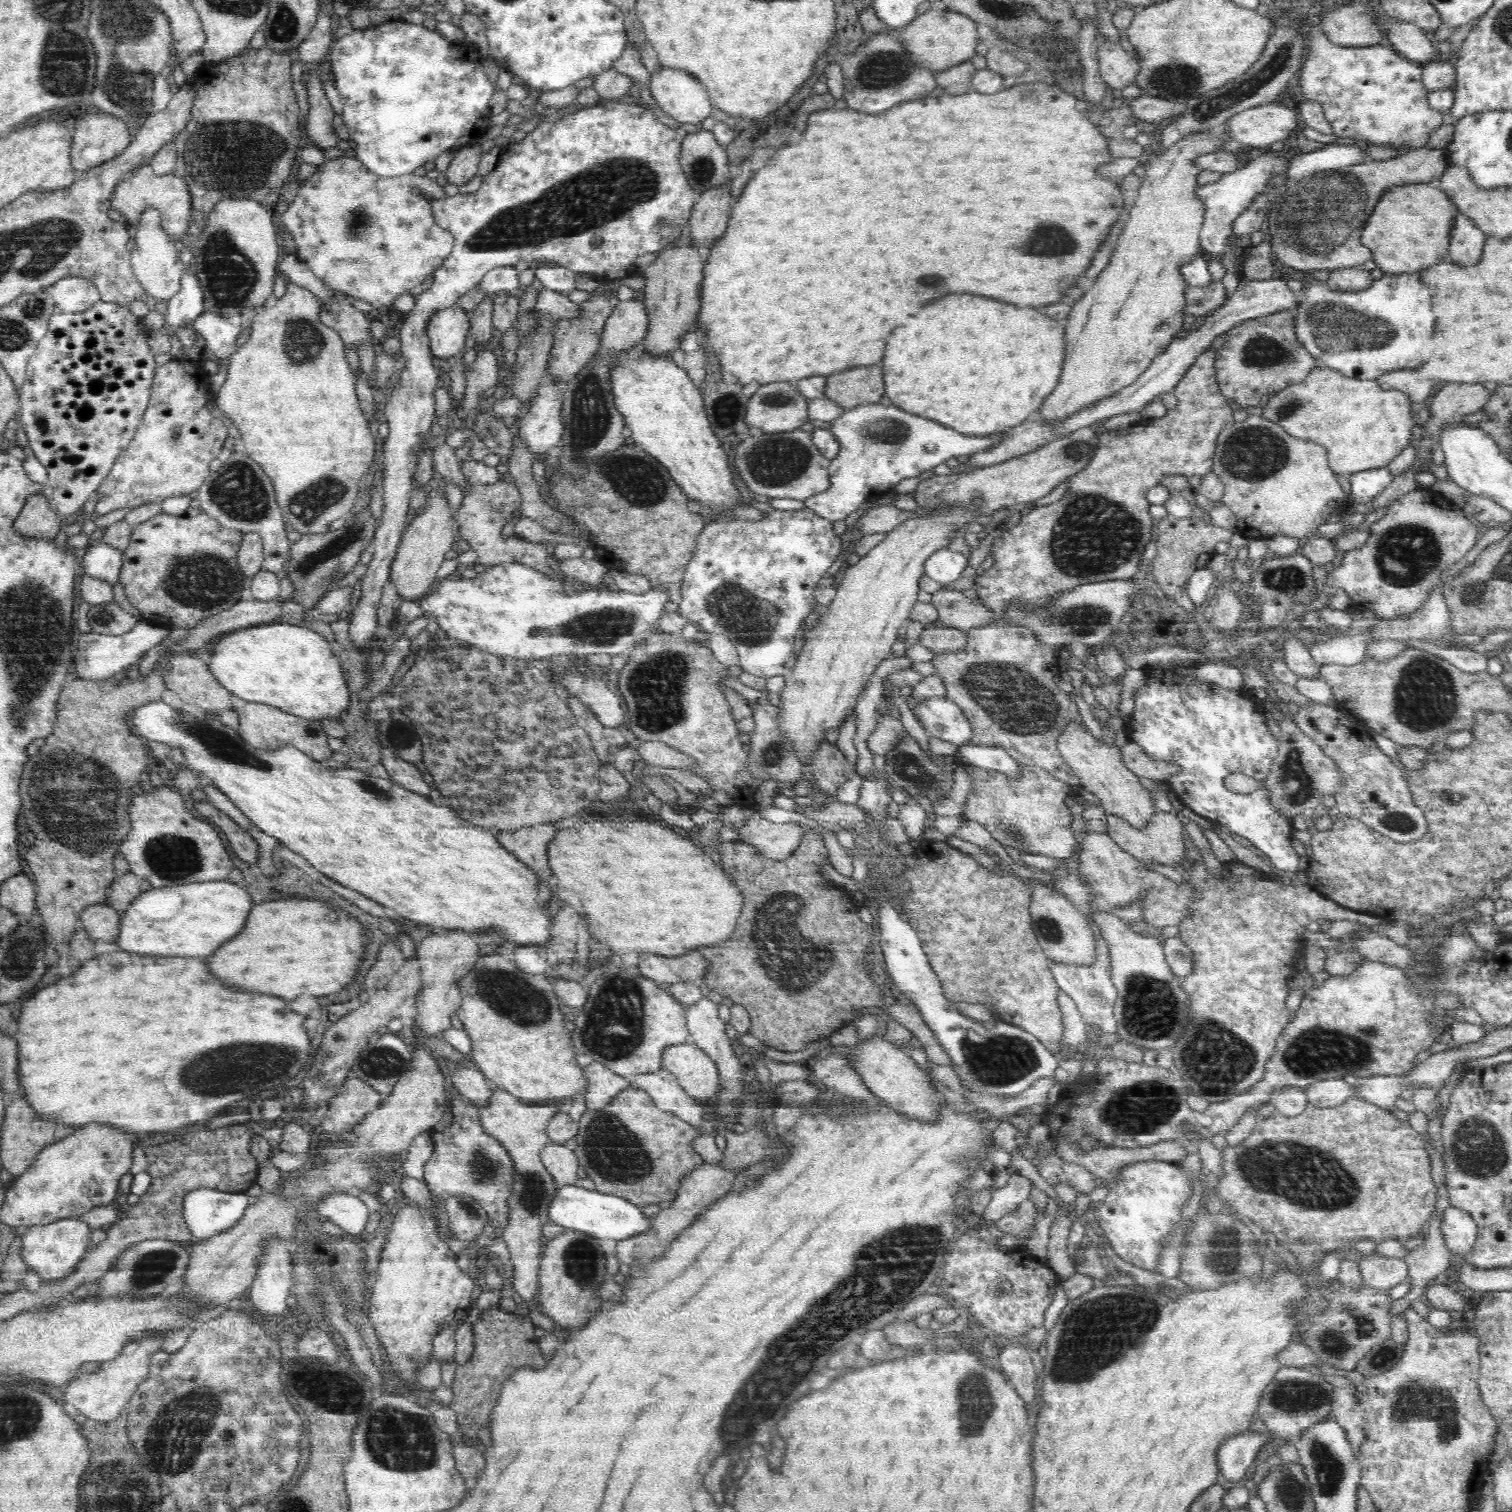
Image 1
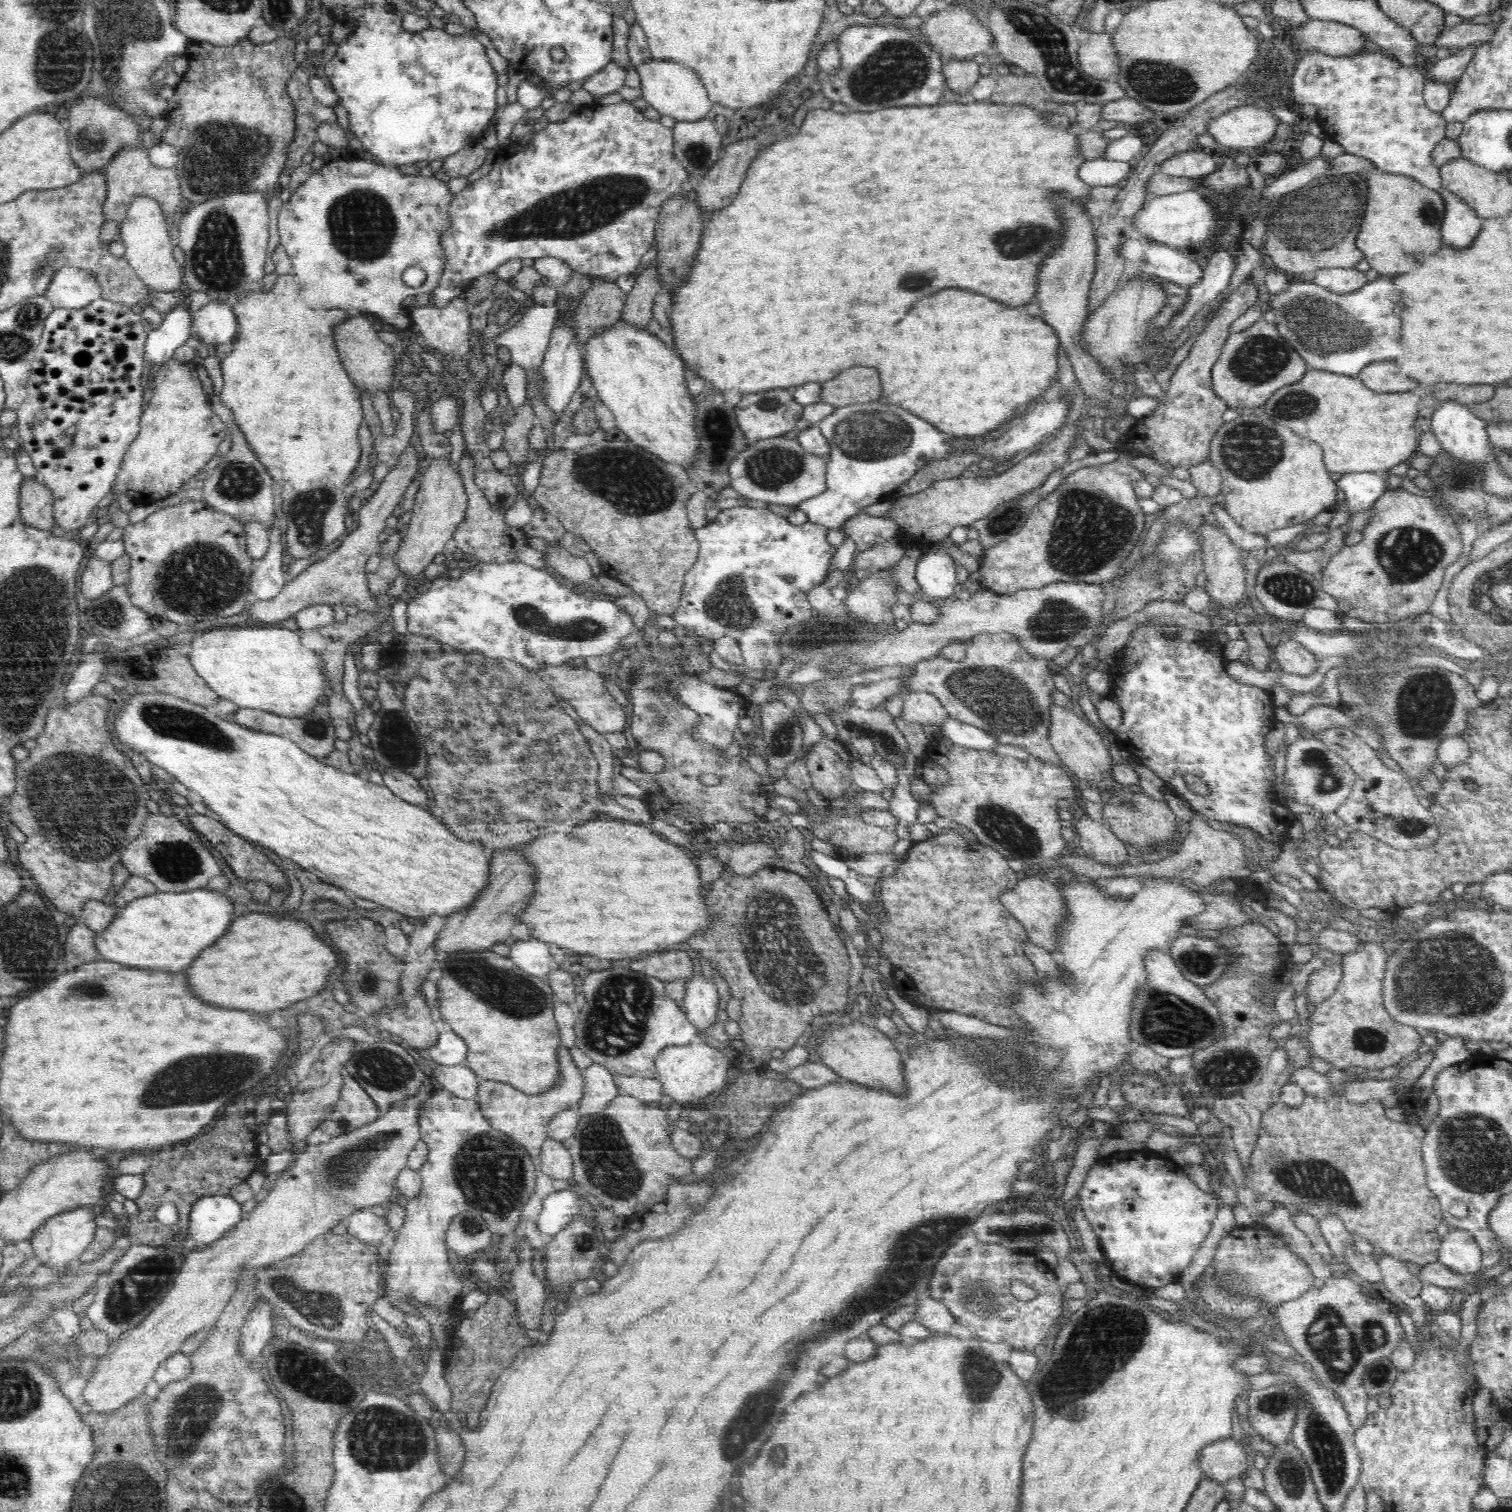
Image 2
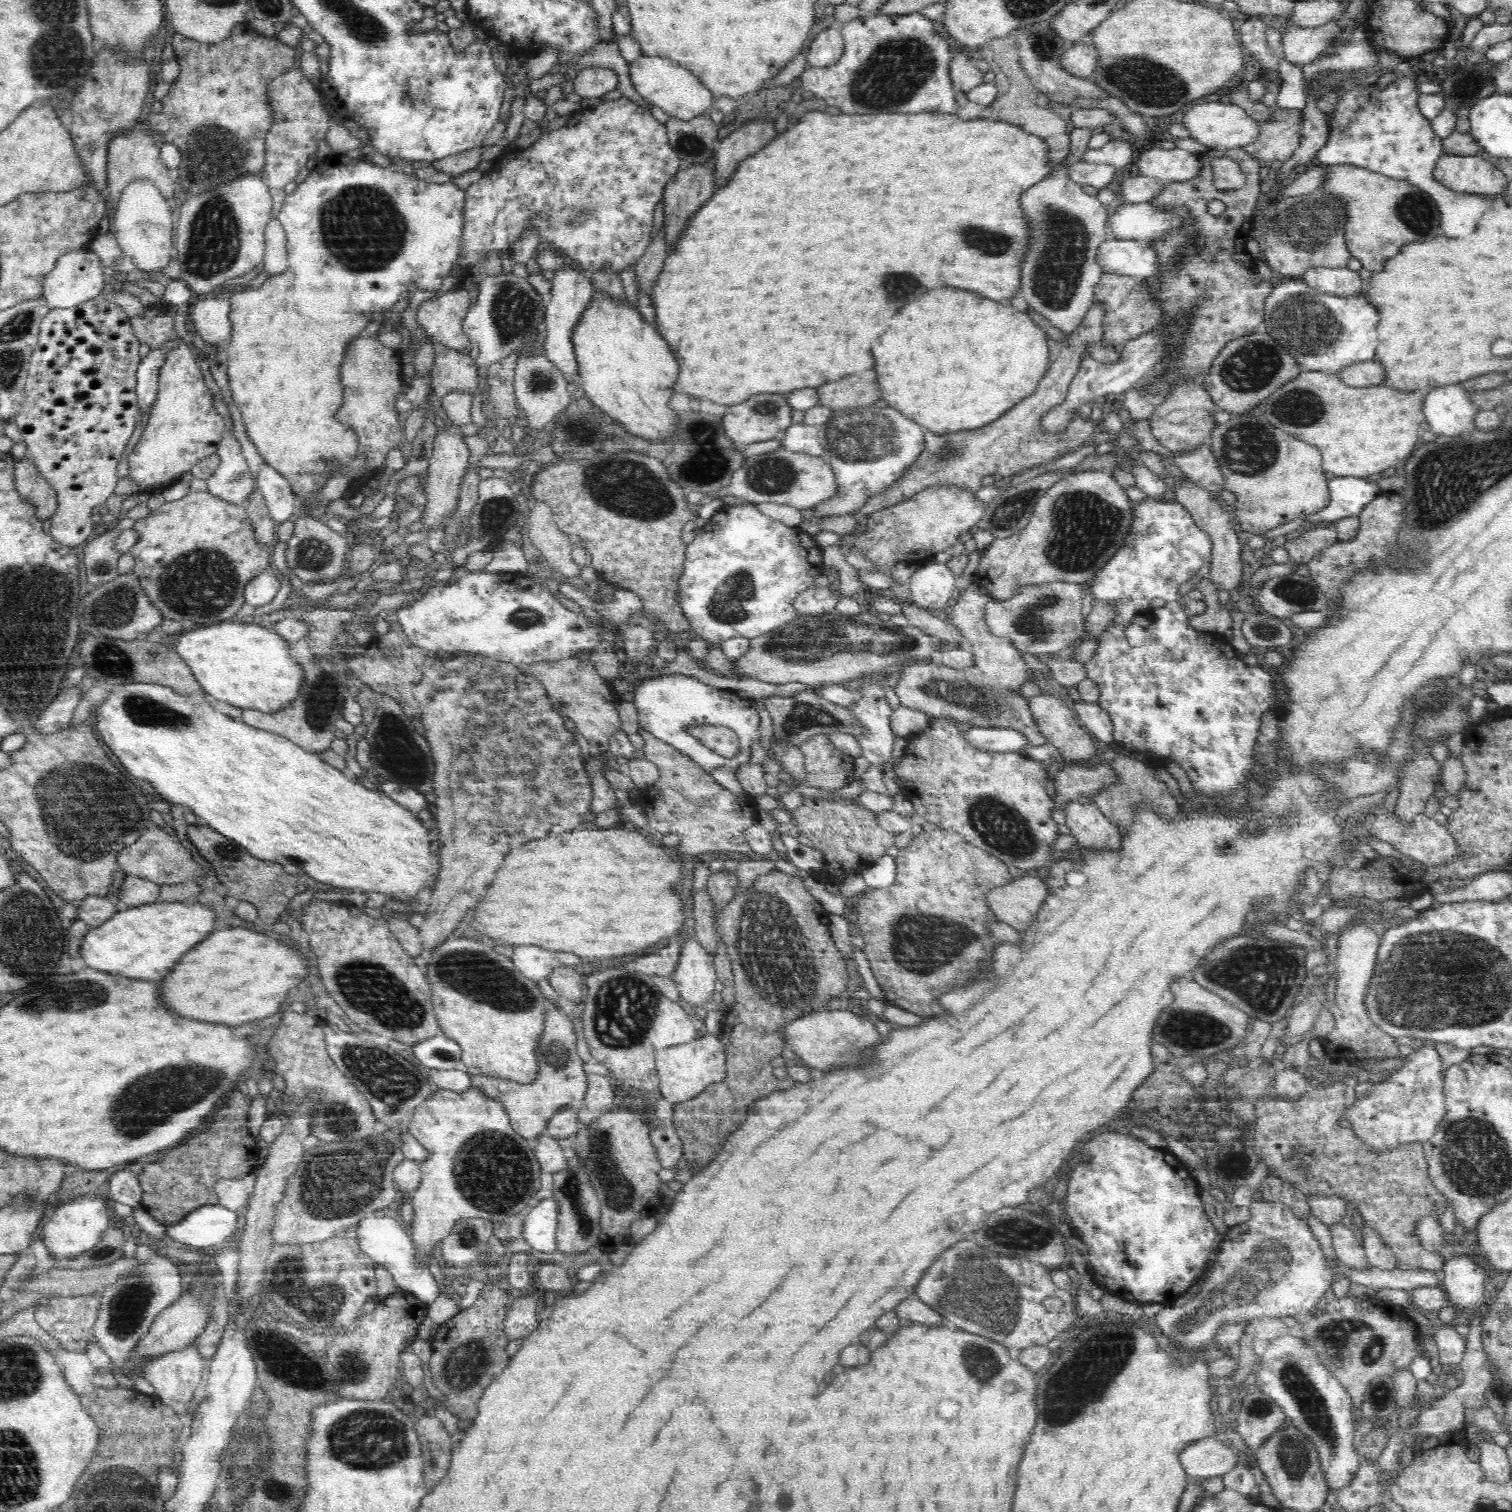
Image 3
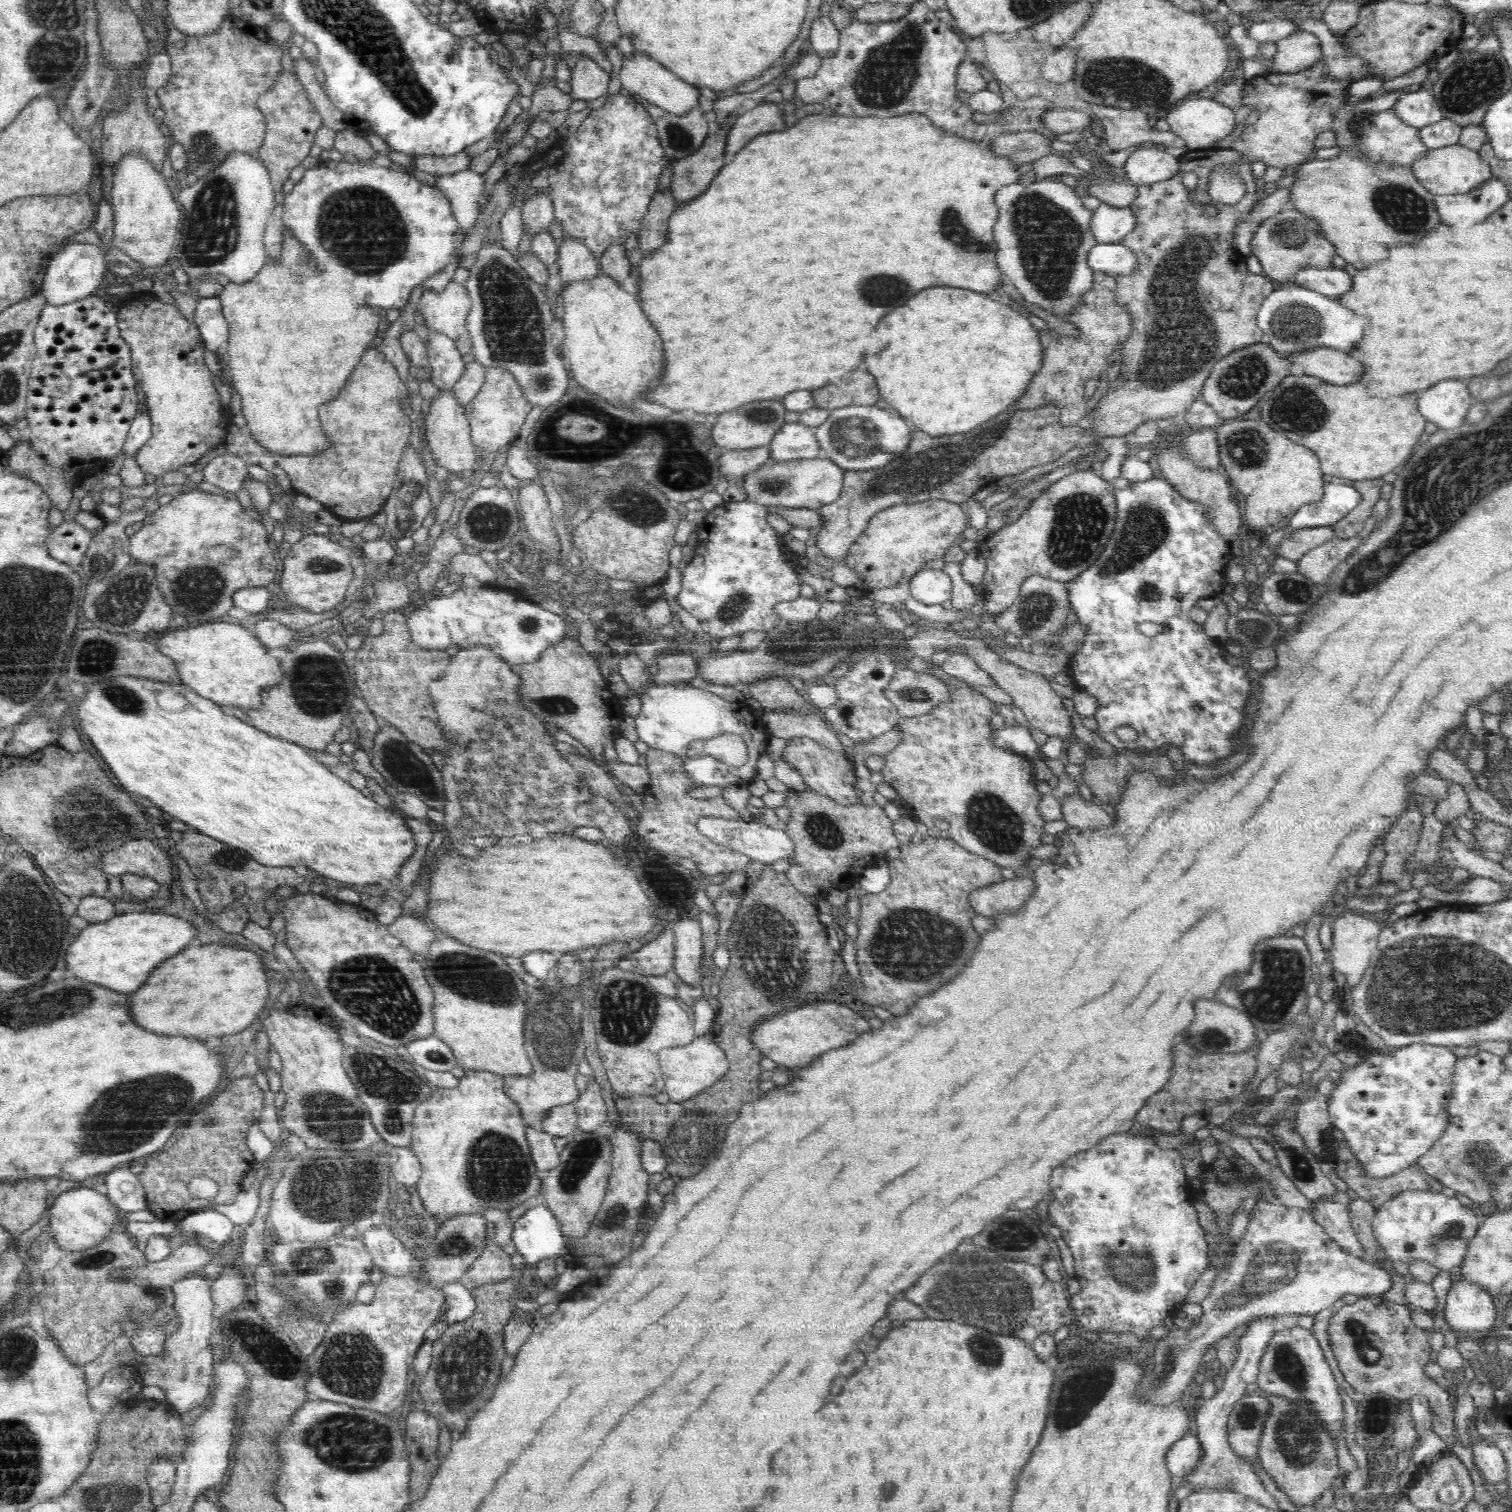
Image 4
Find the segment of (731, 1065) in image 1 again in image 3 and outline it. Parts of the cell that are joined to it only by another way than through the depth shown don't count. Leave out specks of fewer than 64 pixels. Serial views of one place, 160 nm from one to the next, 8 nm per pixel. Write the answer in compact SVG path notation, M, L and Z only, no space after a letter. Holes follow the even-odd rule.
M691 930L689 934L692 937L681 941L676 970L669 977L676 983L685 1006L687 1004L704 1006L704 1002L714 992L716 971L712 955L700 945Z

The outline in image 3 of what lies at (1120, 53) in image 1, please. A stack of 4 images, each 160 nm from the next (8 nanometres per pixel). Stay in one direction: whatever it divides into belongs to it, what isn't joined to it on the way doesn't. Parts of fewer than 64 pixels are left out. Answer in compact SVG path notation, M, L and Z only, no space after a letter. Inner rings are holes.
M1083 39L1069 45L1059 63L1068 74L1086 79L1093 73L1097 61L1098 48L1094 48L1092 42Z

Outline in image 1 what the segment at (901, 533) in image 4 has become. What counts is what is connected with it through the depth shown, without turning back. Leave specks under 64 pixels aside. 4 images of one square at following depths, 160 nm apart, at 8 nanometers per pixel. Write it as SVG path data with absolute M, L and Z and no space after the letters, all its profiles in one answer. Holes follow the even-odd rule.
M1090 427L1078 428L1072 434L1036 449L1034 452L990 465L988 468L977 468L970 472L958 472L948 475L934 475L926 481L920 481L913 490L914 500L919 508L940 508L940 504L955 502L964 504L964 500L972 500L972 496L983 496L983 508L980 516L988 516L994 511L1034 502L1046 496L1058 484L1078 474L1090 463L1097 444L1098 432Z

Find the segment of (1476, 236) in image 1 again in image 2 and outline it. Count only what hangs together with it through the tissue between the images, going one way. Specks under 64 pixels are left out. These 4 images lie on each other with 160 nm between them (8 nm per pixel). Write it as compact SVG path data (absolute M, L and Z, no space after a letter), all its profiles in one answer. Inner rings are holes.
M1310 52L1302 60L1298 60L1298 68L1291 79L1291 89L1297 104L1314 104L1318 107L1317 118L1323 131L1332 142L1340 144L1346 154L1356 154L1370 159L1376 169L1390 174L1400 174L1418 180L1420 184L1435 189L1445 202L1445 217L1442 224L1442 240L1454 248L1466 248L1478 236L1482 228L1482 220L1469 207L1444 189L1441 183L1439 168L1432 163L1432 150L1441 140L1446 139L1447 122L1440 112L1432 112L1425 103L1423 95L1424 76L1416 70L1416 66L1402 65L1400 61L1380 56L1380 54L1360 54L1356 58L1346 56L1330 56L1326 53Z

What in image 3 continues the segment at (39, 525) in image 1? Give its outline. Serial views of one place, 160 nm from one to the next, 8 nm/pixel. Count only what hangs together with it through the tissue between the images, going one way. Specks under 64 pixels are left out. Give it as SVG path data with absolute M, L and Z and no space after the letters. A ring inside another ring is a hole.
M28 459L15 464L16 490L24 501L30 501L36 507L36 517L46 521L56 512L57 494L52 485L36 470L34 463Z

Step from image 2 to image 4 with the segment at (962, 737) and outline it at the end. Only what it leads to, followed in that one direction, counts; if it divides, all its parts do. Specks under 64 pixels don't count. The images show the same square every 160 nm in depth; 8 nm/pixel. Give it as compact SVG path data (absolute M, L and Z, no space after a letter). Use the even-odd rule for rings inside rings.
M1005 725L1002 730L995 730L990 734L992 736L989 736L989 740L992 740L997 748L1002 748L1004 751L1014 752L1029 759L1036 756L1039 751L1029 728Z

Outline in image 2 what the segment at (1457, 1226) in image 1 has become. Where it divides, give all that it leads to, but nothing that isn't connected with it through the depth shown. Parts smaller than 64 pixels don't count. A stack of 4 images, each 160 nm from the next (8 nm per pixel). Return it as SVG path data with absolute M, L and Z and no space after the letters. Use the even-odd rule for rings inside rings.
M1450 1227L1448 1234L1442 1238L1439 1262L1458 1275L1476 1275L1484 1271L1481 1256L1480 1247L1466 1230Z

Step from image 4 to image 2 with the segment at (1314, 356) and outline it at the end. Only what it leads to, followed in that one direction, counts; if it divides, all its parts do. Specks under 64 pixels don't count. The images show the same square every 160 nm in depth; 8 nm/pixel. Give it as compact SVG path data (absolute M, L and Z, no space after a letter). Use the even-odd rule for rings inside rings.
M1394 362L1364 367L1357 376L1364 385L1376 393L1402 393L1418 389L1420 383L1405 377Z

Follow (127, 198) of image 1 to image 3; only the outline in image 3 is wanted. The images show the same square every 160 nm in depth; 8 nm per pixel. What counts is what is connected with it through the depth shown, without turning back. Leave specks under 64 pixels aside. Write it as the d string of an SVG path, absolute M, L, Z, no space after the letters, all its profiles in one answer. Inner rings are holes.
M140 124L136 131L116 135L108 143L106 211L104 219L100 221L100 234L106 234L111 231L108 219L106 218L107 212L116 208L123 190L128 184L135 182L136 179L148 179L150 183L154 183L154 186L164 198L170 198L174 194L174 182L168 176L170 169L160 159L161 140L159 138L152 138L152 134L144 124Z

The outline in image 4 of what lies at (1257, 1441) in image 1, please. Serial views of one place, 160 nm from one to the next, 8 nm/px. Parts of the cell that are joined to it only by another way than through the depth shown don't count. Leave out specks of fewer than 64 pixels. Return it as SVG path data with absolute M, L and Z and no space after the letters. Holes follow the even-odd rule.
M1194 1432L1178 1439L1166 1454L1168 1472L1171 1472L1172 1476L1185 1477L1200 1462L1201 1448L1201 1442Z

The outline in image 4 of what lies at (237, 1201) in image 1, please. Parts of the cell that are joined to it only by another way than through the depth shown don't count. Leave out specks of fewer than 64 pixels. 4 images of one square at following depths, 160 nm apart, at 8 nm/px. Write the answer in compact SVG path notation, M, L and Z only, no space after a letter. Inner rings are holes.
M202 1209L188 1214L186 1219L176 1222L176 1227L186 1240L192 1241L199 1234L213 1242L228 1242L235 1225L224 1214L214 1209Z

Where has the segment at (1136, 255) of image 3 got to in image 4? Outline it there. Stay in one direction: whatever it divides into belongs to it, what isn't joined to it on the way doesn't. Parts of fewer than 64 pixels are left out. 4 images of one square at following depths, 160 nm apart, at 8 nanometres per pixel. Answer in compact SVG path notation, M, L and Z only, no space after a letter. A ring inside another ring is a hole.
M1121 241L1098 244L1088 252L1088 265L1092 271L1107 273L1109 276L1124 276L1132 274L1138 266L1136 256L1132 251L1122 247Z

